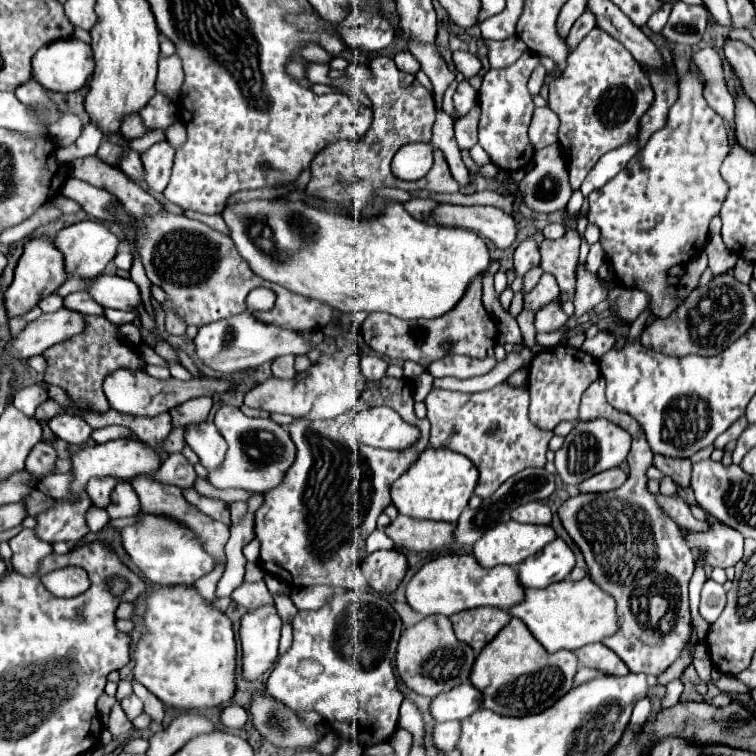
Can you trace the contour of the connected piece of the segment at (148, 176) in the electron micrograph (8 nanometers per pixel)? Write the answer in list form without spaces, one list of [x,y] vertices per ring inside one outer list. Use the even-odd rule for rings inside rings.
[[[169,142],[155,144],[153,148],[145,150],[141,154],[143,162],[143,182],[147,184],[149,192],[161,194],[169,182],[171,176],[171,164],[173,164],[173,146]]]

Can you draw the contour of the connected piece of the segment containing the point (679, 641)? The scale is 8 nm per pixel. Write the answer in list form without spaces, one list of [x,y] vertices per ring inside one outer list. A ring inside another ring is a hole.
[[[603,376],[585,390],[579,418],[607,418],[633,434],[633,438],[641,434],[641,440],[633,440],[627,456],[631,468],[627,482],[611,492],[591,492],[567,498],[559,508],[559,518],[581,548],[595,584],[617,600],[621,628],[615,636],[603,640],[603,644],[609,646],[631,672],[659,676],[681,656],[691,640],[687,584],[695,572],[695,556],[687,548],[679,526],[659,510],[655,496],[647,492],[645,470],[653,464],[653,452],[637,420],[615,410],[607,402]]]

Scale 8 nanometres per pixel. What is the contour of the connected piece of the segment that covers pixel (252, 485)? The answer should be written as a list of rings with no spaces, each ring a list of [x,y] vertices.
[[[235,406],[220,408],[215,414],[214,422],[229,448],[223,464],[217,470],[207,472],[207,482],[211,486],[219,490],[245,488],[257,492],[267,492],[279,486],[295,456],[295,448],[287,430],[283,430],[271,418],[247,418]]]

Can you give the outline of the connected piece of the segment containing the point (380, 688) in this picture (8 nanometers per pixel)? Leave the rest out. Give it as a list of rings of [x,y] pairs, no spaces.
[[[349,590],[349,592],[337,594],[325,608],[299,612],[299,614],[295,616],[295,620],[293,620],[293,644],[291,644],[291,648],[287,650],[287,654],[281,656],[279,662],[275,664],[271,676],[269,676],[267,684],[265,684],[265,686],[267,686],[267,696],[271,696],[273,700],[281,702],[281,704],[283,704],[285,708],[289,708],[289,710],[315,710],[317,714],[321,714],[321,718],[327,722],[327,726],[329,726],[331,730],[343,734],[343,736],[349,738],[349,740],[357,738],[357,742],[359,742],[361,746],[383,744],[383,742],[387,742],[387,740],[393,736],[393,732],[397,730],[397,724],[399,724],[399,706],[401,706],[401,702],[403,702],[403,698],[405,698],[403,692],[401,692],[399,686],[397,686],[397,676],[395,676],[393,664],[391,664],[391,658],[393,658],[395,652],[397,652],[399,636],[401,636],[401,620],[399,620],[399,614],[393,610],[393,606],[391,606],[385,598],[381,598],[377,592],[373,592],[373,594],[361,594],[361,592]]]

